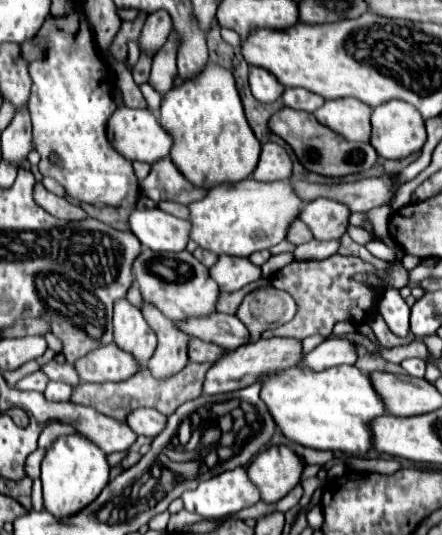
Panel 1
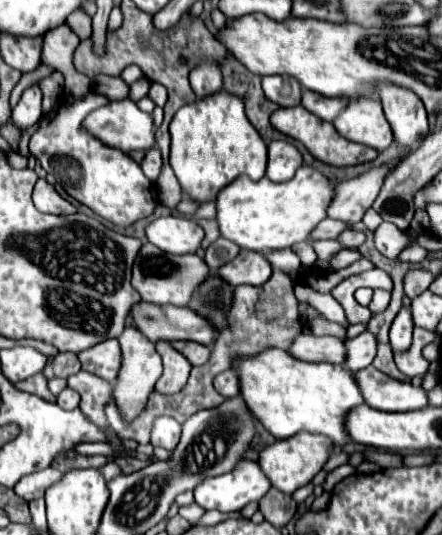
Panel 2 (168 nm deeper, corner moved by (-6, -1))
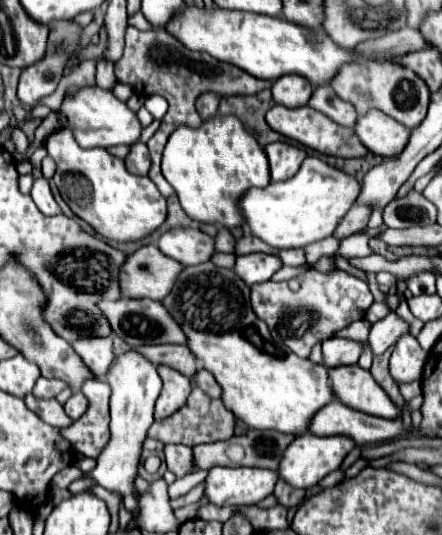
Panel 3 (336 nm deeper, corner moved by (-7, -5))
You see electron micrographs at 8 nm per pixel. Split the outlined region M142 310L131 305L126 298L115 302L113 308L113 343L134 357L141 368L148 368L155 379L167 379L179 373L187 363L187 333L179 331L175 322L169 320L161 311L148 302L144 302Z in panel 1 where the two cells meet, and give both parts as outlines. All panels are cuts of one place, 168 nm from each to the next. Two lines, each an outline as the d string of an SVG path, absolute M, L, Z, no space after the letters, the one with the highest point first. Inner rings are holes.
M126 298L117 300L113 308L113 343L132 355L141 368L147 368L156 350L156 334L141 310Z
M148 302L143 305L142 315L157 337L156 350L147 368L155 379L167 379L189 363L187 351L191 337L179 331L175 322L169 320L154 305Z

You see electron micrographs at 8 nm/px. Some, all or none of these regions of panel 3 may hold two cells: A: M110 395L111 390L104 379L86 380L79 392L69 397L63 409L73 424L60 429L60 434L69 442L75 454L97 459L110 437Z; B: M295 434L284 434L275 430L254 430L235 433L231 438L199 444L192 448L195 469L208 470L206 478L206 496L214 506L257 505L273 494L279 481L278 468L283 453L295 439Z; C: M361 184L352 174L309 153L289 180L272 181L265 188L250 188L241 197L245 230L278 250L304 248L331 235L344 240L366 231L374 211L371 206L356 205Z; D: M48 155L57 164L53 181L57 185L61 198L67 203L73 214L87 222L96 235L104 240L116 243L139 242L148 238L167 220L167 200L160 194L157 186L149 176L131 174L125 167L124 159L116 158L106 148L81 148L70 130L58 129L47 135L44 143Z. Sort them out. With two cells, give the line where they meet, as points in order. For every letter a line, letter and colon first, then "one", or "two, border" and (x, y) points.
A: two, border (80, 390), (87, 398), (88, 406), (73, 421)
B: two, border (208, 471), (215, 465), (254, 466), (277, 471)
C: two, border (355, 205), (344, 214), (336, 225), (333, 234)
D: one

